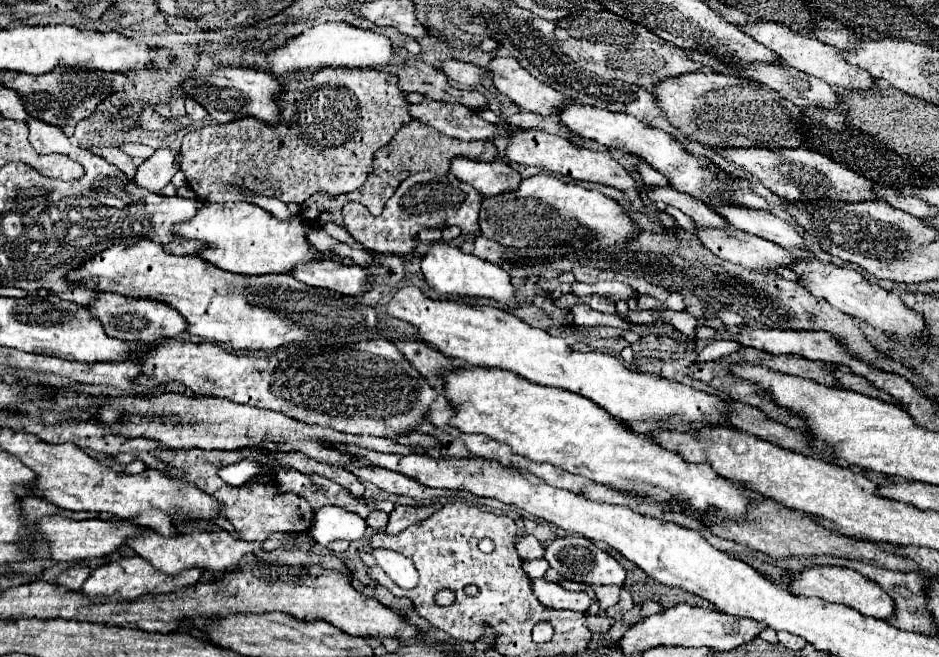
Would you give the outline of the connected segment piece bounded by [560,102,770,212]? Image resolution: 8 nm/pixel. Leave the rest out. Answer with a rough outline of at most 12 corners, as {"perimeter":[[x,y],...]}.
{"perimeter":[[576,102],[560,124],[642,158],[706,204],[770,212],[750,180],[630,114]]}

